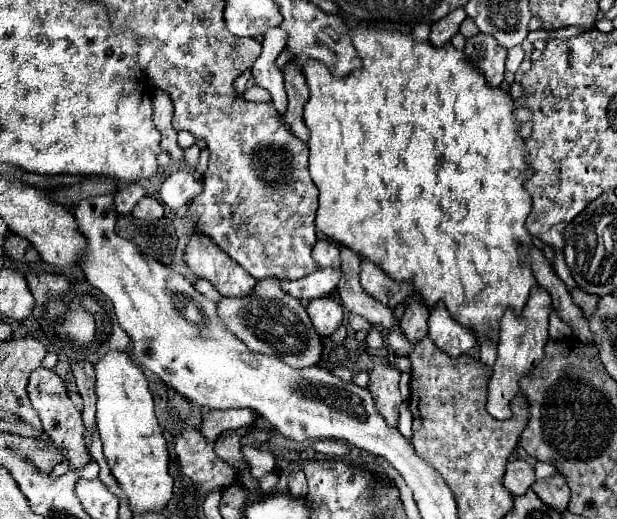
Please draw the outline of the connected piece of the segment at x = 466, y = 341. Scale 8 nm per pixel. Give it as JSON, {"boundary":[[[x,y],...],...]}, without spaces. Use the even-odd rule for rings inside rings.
{"boundary":[[[436,304],[434,308],[430,308],[428,328],[430,328],[430,332],[428,332],[430,340],[450,356],[466,354],[476,344],[476,336],[472,332],[472,328],[458,324],[450,316],[450,312],[446,310],[444,304]]]}

